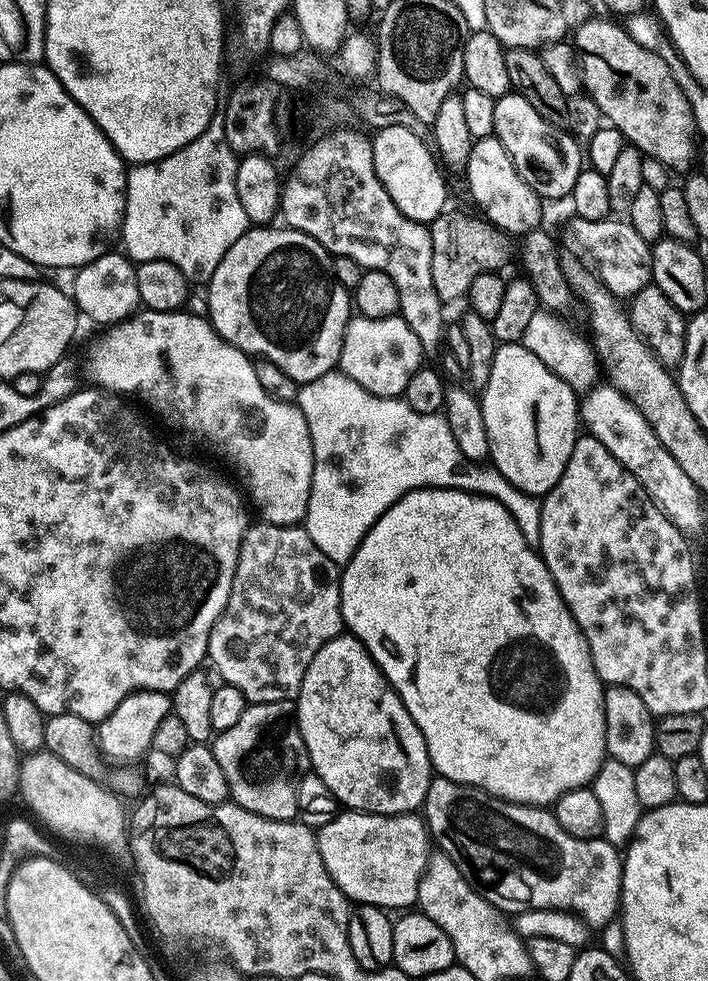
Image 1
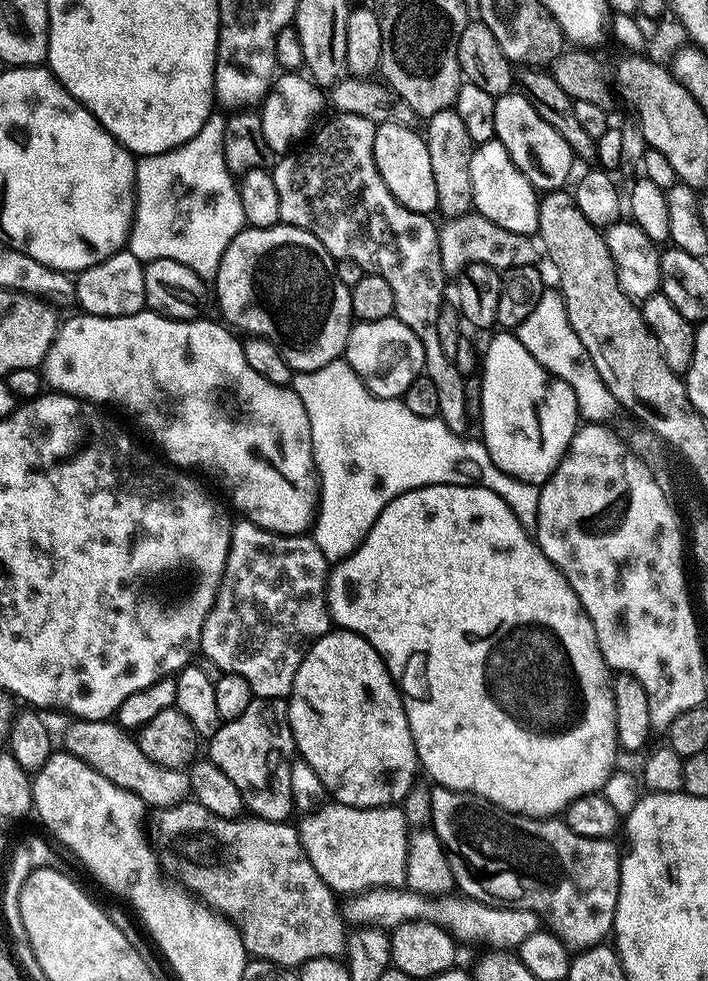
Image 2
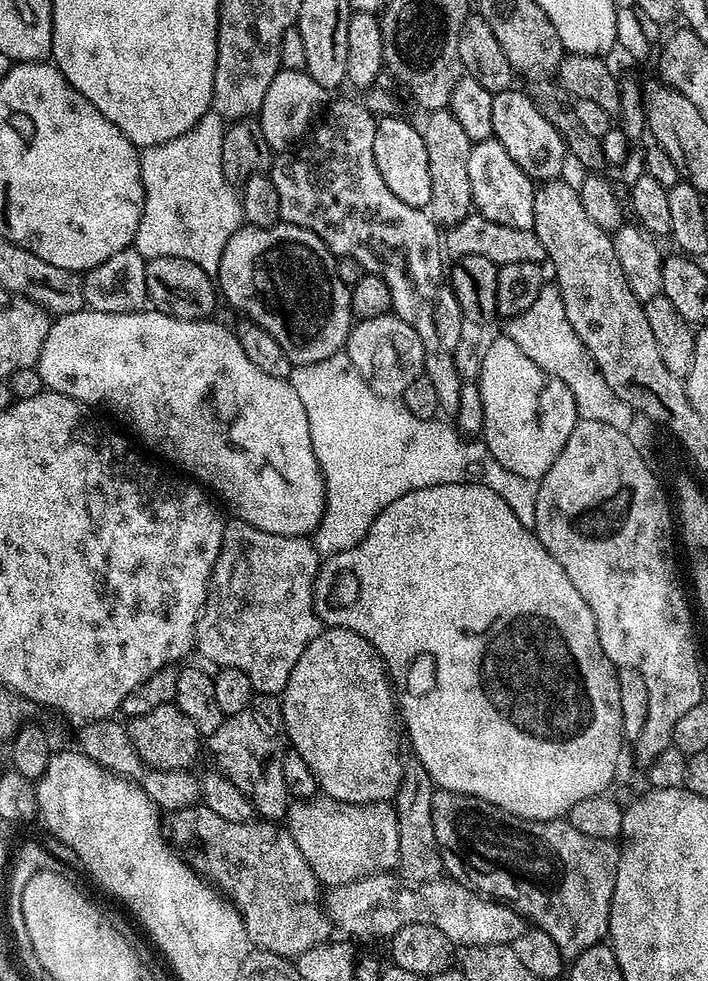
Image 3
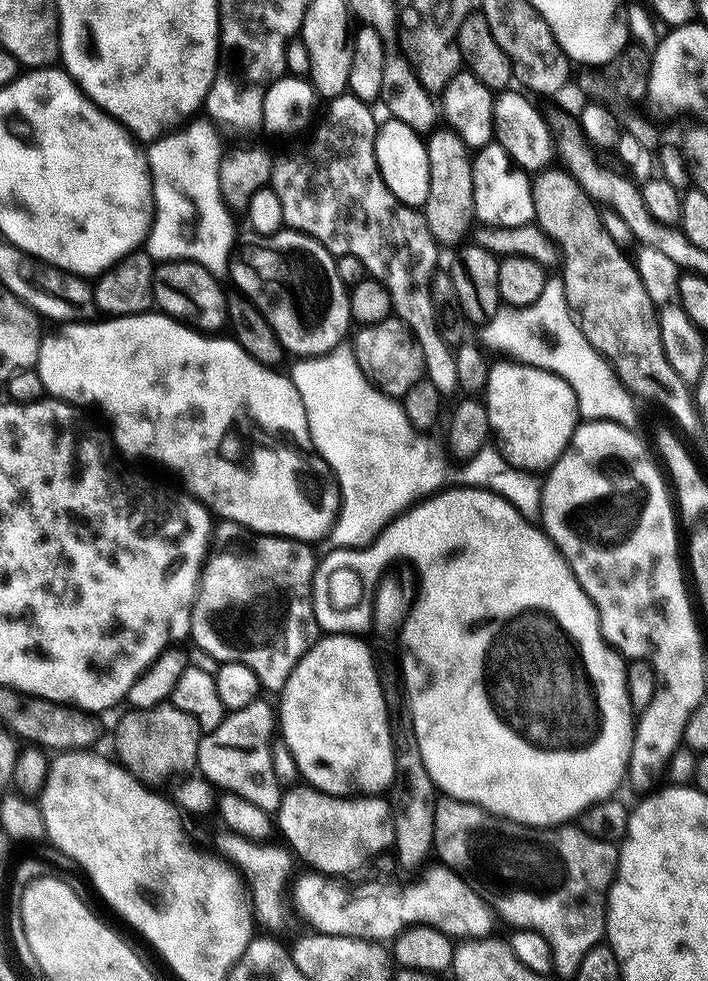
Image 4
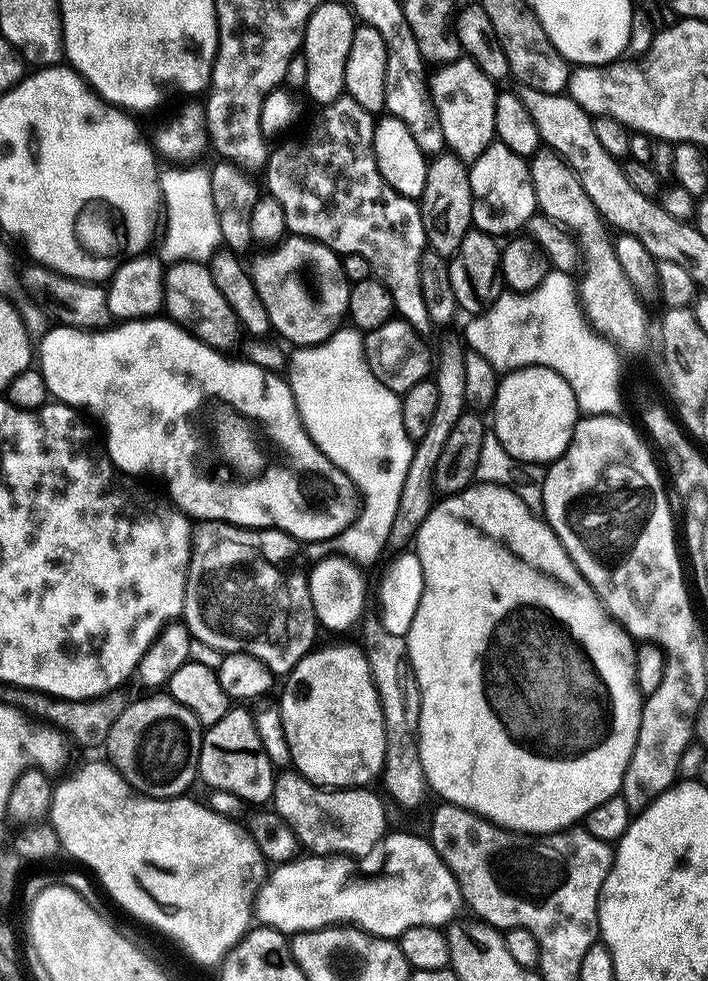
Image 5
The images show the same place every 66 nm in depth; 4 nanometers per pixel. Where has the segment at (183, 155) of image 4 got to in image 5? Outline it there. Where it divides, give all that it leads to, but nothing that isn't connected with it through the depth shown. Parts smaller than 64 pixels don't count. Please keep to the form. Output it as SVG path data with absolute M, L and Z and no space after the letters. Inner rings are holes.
M170 166L160 174L160 199L162 201L162 236L164 245L158 249L161 261L177 260L211 261L221 251L222 241L218 228L218 214L214 210L214 194L210 194L210 171L194 166Z

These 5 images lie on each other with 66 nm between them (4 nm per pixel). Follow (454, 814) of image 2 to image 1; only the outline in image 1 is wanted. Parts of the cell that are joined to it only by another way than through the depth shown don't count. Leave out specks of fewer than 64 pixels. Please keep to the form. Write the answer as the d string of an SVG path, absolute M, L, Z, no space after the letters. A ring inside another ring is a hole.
M437 775L426 790L426 798L422 805L422 819L428 826L428 835L434 841L435 847L448 855L450 862L454 862L454 866L458 866L458 870L462 870L462 874L468 879L469 884L492 904L497 906L513 904L513 909L516 910L553 908L559 912L572 912L573 915L579 916L592 930L595 928L604 930L617 919L620 910L622 878L624 877L624 862L617 845L609 844L604 838L583 840L566 834L566 830L562 830L562 826L558 826L555 815L547 807L535 804L513 804L510 800L501 800L498 796L490 796L480 788L472 788L469 784L459 784L453 780L448 780L445 776Z

